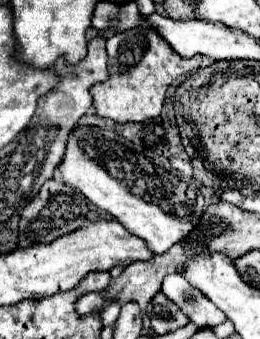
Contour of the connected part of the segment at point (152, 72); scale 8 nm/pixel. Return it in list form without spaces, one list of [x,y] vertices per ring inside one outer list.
[[[140,17],[136,27],[110,37],[106,41],[106,51],[110,63],[110,79],[92,85],[90,93],[94,97],[96,115],[108,117],[116,123],[146,121],[150,117],[158,117],[164,105],[166,87],[176,77],[188,75],[202,67],[202,55],[194,55],[190,59],[180,57],[144,17]]]

